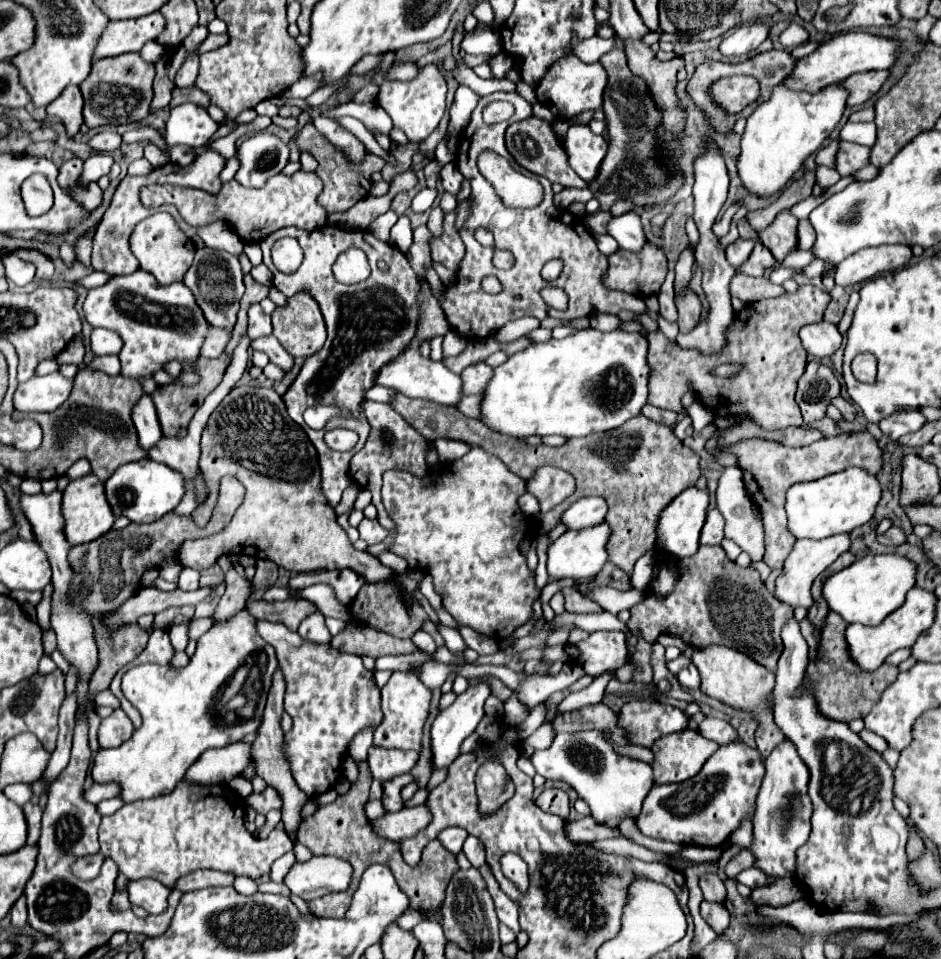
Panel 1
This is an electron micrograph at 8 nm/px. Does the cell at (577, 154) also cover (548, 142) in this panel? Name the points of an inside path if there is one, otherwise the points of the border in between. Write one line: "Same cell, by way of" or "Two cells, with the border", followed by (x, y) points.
Two cells, with the border (563, 139), (564, 148), (568, 154), (568, 161), (571, 168), (585, 182), (587, 182), (588, 185)

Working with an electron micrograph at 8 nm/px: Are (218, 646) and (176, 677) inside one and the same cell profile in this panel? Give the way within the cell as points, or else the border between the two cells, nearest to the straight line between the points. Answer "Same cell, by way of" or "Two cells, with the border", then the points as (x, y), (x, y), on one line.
Same cell, by way of (198, 665)

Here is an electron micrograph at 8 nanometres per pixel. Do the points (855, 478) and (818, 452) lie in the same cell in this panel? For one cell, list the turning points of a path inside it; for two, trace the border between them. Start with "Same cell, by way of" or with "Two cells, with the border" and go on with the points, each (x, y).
Two cells, with the border (789, 529), (785, 503), (787, 491), (794, 484), (819, 480), (849, 467), (858, 467), (870, 474), (877, 475)

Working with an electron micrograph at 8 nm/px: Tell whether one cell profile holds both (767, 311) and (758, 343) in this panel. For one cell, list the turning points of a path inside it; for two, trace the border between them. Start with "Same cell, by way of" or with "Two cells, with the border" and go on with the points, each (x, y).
Same cell, by way of (760, 329)

